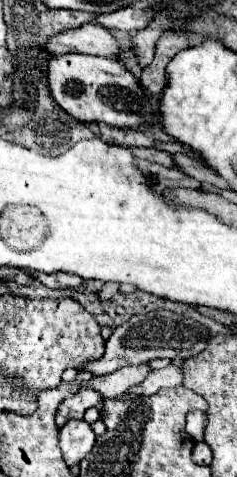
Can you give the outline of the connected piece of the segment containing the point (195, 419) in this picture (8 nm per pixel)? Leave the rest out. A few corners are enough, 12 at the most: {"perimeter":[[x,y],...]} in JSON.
{"perimeter":[[201,411],[187,415],[187,433],[203,441],[207,417]]}

